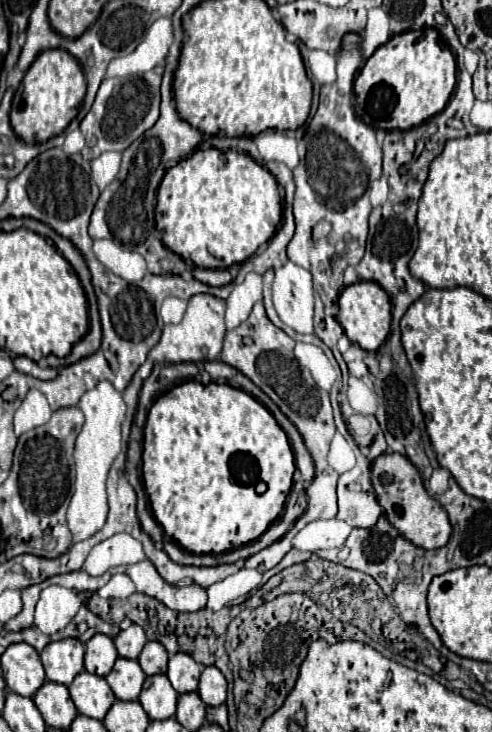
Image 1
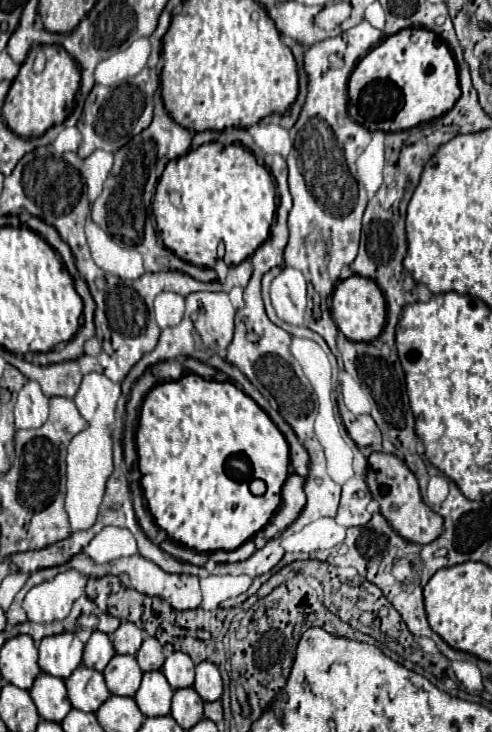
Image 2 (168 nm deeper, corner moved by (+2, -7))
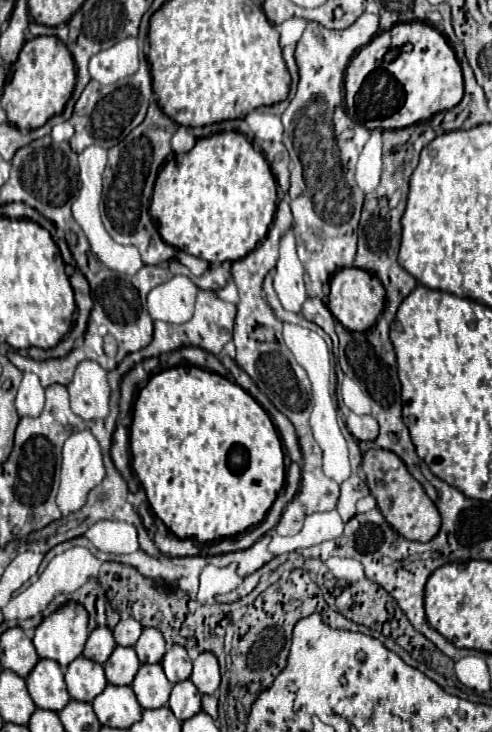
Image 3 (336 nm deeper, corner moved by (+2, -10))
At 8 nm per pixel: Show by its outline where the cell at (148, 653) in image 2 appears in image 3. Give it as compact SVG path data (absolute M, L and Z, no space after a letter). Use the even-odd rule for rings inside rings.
M144 628L134 646L142 664L156 664L164 656L164 636L158 628Z

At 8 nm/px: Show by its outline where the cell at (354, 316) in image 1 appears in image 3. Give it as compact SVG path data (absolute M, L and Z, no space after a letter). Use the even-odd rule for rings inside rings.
M356 266L340 268L330 280L328 308L344 328L348 328L352 332L364 332L364 330L372 328L376 318L380 316L382 306L384 306L384 294L386 294L384 286L374 274L370 274L362 268L356 268Z

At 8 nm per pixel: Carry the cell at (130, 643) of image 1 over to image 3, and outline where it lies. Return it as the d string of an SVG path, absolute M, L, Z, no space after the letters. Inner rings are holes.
M132 616L122 618L118 622L118 626L114 628L114 640L120 646L134 646L136 640L140 638L140 634L142 634L142 626Z

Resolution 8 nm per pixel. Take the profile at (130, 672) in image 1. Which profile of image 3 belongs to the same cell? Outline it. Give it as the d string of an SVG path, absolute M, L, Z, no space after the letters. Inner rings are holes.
M116 646L104 664L106 680L116 686L132 684L132 678L136 676L138 668L140 668L140 662L132 646Z

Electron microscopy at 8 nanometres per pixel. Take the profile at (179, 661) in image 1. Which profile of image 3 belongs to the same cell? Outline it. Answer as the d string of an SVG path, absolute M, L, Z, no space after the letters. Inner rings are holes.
M174 644L174 646L164 654L162 666L164 666L166 678L168 678L172 684L182 682L184 678L190 678L190 674L192 674L192 660L188 658L186 648L184 648L184 646L178 646L178 644Z

